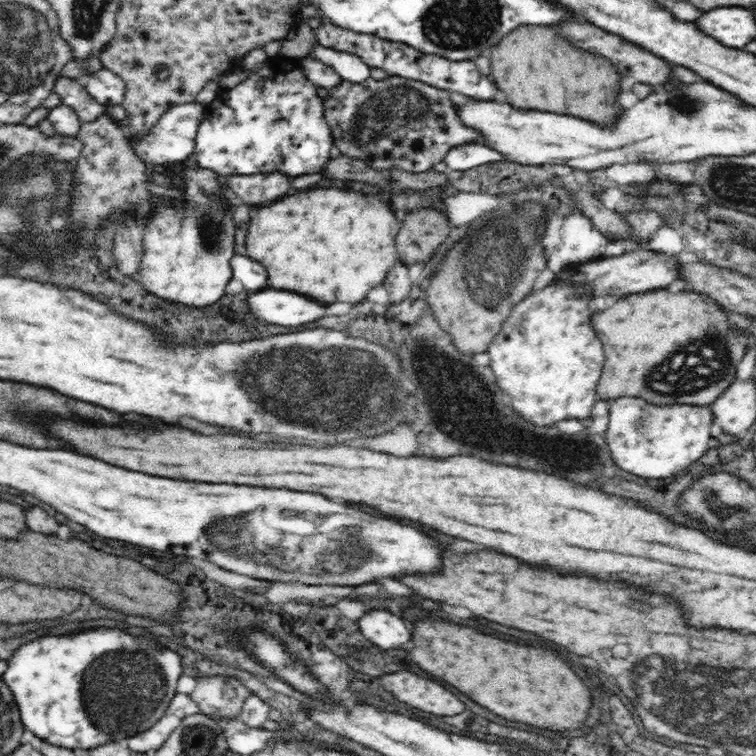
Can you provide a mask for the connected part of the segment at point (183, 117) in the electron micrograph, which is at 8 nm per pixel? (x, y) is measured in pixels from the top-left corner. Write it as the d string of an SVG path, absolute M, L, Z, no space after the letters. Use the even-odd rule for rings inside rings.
M196 101L174 105L160 116L158 124L146 136L131 138L129 134L126 134L132 145L132 151L149 166L166 164L166 162L180 162L182 158L188 158L195 149L195 138L204 114L203 107L204 105Z

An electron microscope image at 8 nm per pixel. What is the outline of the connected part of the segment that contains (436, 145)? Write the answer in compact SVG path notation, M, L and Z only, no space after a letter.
M390 75L382 80L370 77L358 84L342 80L342 84L338 85L328 90L328 97L322 98L324 118L332 131L335 152L363 160L376 171L390 172L394 168L399 168L410 173L421 173L433 168L437 162L442 162L444 155L455 146L482 143L479 132L460 122L457 115L457 98L450 91L396 75Z

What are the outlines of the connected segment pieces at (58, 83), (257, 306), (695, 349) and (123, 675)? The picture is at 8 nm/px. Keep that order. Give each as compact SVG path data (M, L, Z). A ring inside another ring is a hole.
M60 75L55 80L53 92L60 96L62 105L76 111L81 121L92 122L97 119L97 116L106 113L106 106L102 106L86 90L83 81Z
M260 290L248 296L248 308L258 320L280 326L300 326L324 316L324 306L286 290Z
M664 288L628 295L624 299L618 299L609 308L595 312L591 316L591 325L603 344L606 356L602 376L596 386L598 396L604 400L636 396L652 404L710 404L734 382L734 368L746 354L746 346L742 344L740 336L732 332L726 312L714 304L700 300L695 290L670 293ZM660 368L690 370L690 380L658 380L658 372L662 372Z
M100 628L76 636L46 636L20 646L8 660L8 670L2 678L14 694L26 730L60 748L92 749L112 741L125 741L156 724L177 693L180 672L182 664L176 652L158 648L146 638Z

